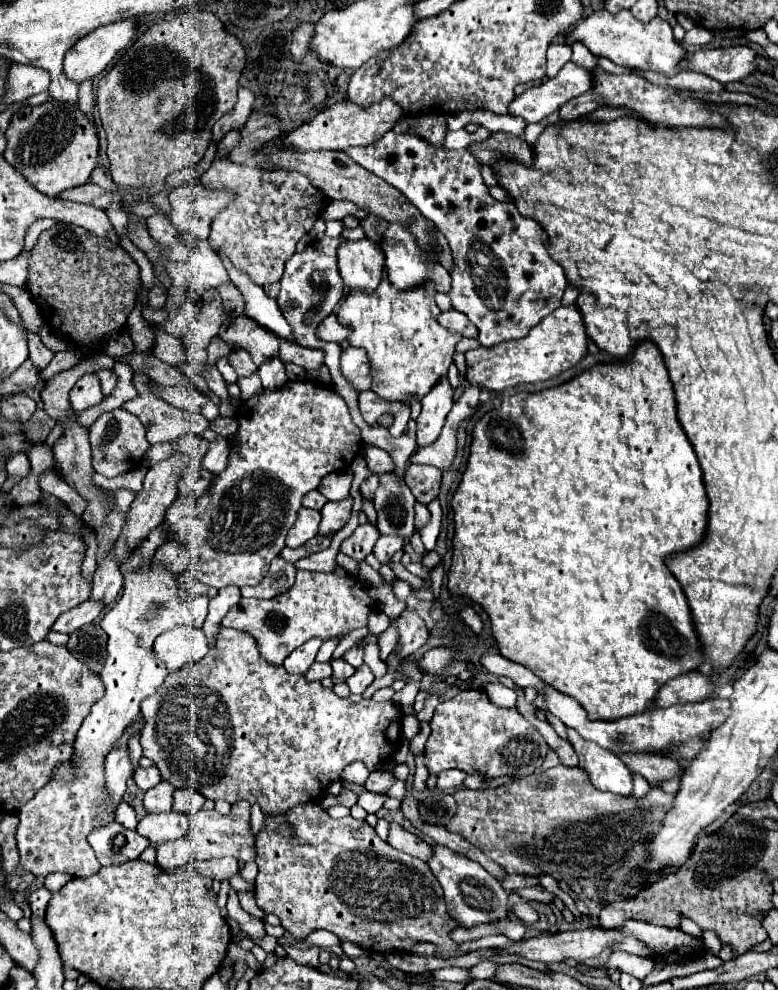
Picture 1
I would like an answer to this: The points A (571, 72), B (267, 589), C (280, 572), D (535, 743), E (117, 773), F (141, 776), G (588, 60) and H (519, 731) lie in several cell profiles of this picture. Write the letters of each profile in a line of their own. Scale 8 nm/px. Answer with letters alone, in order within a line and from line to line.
A
B C
D H
E
F
G

